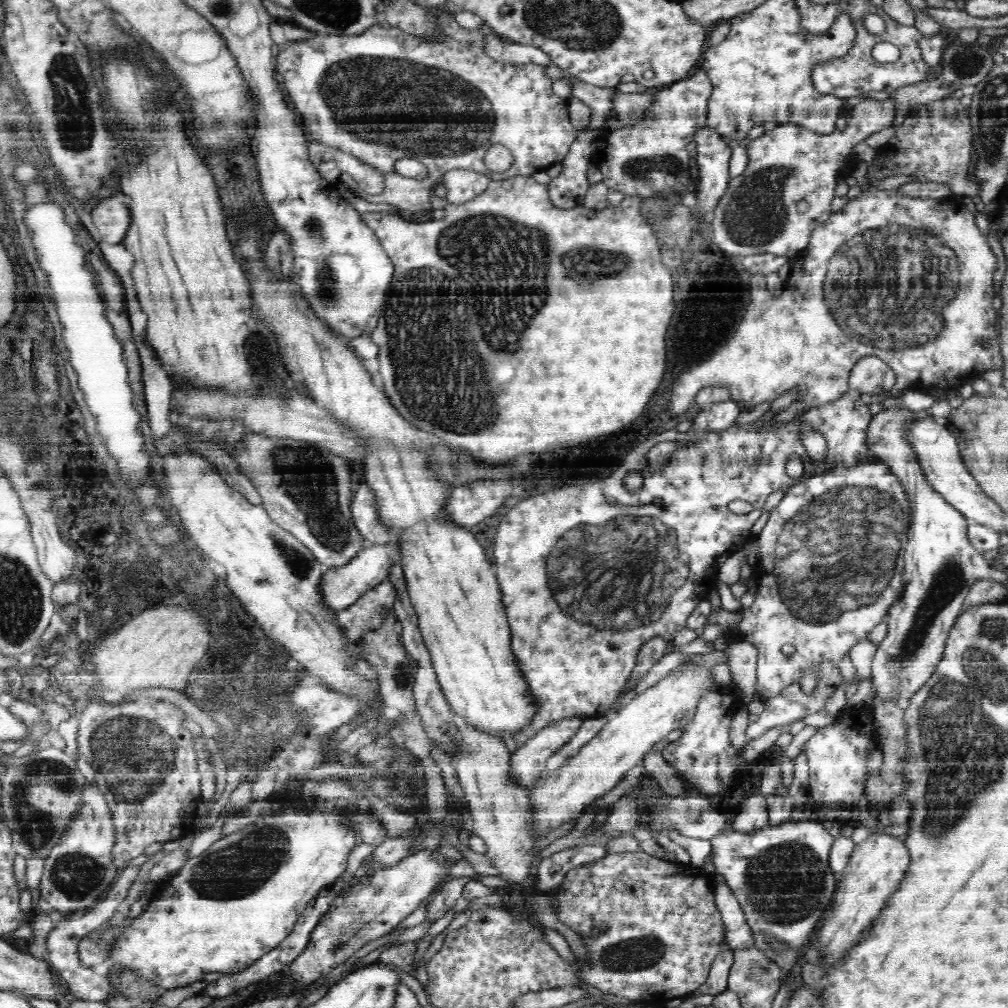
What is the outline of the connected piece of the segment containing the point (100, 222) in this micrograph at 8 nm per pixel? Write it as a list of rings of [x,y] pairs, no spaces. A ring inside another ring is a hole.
[[[110,196],[96,202],[90,214],[104,242],[122,243],[131,220],[130,210],[122,196]]]

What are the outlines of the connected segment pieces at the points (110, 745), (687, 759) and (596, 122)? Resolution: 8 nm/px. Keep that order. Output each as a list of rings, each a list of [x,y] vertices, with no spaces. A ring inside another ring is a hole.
[[[87,700],[86,704],[78,706],[77,712],[82,715],[77,733],[79,753],[94,769],[97,788],[104,795],[115,822],[116,844],[112,862],[123,867],[127,860],[144,854],[144,848],[153,842],[164,843],[192,837],[202,808],[201,777],[192,734],[180,726],[180,722],[186,718],[182,708],[169,701],[120,704],[96,700],[94,704],[92,700]]]
[[[720,686],[718,691],[712,690],[710,694],[704,695],[695,712],[695,718],[686,727],[680,728],[683,731],[681,738],[669,743],[661,752],[666,762],[679,771],[679,778],[697,794],[708,797],[722,792],[724,784],[732,780],[736,762],[740,760],[733,749],[729,732],[736,701],[733,691],[726,686]]]
[[[582,81],[574,82],[572,84],[572,95],[574,98],[580,99],[591,108],[591,122],[588,126],[581,130],[599,129],[603,122],[610,118],[614,105],[614,98],[616,98],[617,89],[613,87],[600,87],[588,84]]]

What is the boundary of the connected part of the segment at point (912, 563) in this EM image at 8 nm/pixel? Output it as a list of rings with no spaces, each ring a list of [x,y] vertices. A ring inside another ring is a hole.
[[[890,408],[888,410],[883,410],[880,413],[874,414],[872,416],[870,427],[868,428],[868,444],[870,445],[870,456],[871,460],[882,461],[882,463],[887,464],[888,468],[891,469],[893,473],[903,483],[903,487],[906,489],[908,493],[910,493],[910,503],[913,506],[913,510],[911,511],[911,527],[908,528],[907,539],[904,542],[904,568],[903,568],[903,580],[905,581],[905,587],[903,588],[903,592],[901,593],[901,597],[895,601],[895,603],[889,608],[887,614],[887,623],[889,625],[888,634],[884,637],[882,643],[878,645],[876,649],[876,654],[872,659],[872,688],[882,700],[886,700],[886,698],[890,698],[890,700],[886,700],[886,702],[892,702],[892,698],[896,698],[896,700],[906,700],[906,702],[911,702],[911,698],[916,695],[916,692],[919,692],[920,688],[924,687],[924,684],[928,682],[928,679],[934,674],[936,668],[940,660],[944,656],[944,648],[946,646],[946,641],[948,640],[948,636],[950,634],[950,630],[952,630],[952,626],[956,622],[958,616],[960,616],[960,612],[962,612],[962,604],[964,604],[964,598],[968,596],[968,592],[970,592],[970,588],[972,588],[972,584],[976,584],[976,581],[979,580],[994,580],[1000,583],[1002,580],[1002,570],[998,568],[994,568],[991,563],[990,558],[982,557],[982,553],[976,551],[972,545],[969,544],[968,535],[967,535],[967,518],[958,510],[956,510],[949,502],[946,502],[946,499],[939,493],[936,492],[927,481],[926,475],[923,473],[921,466],[918,464],[918,459],[916,459],[916,451],[915,448],[912,448],[910,440],[907,437],[907,431],[910,430],[910,424],[914,422],[918,422],[919,420],[924,420],[926,416],[924,416],[924,412],[911,412],[910,410],[906,410],[906,408]]]

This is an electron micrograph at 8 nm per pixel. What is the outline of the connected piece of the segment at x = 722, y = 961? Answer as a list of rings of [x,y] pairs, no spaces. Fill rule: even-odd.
[[[724,938],[722,944],[720,944],[720,950],[718,950],[718,956],[712,962],[712,968],[710,968],[706,984],[702,984],[700,988],[694,990],[694,995],[702,993],[715,995],[724,992],[727,989],[727,980],[734,960],[733,956],[734,950],[729,948]]]

